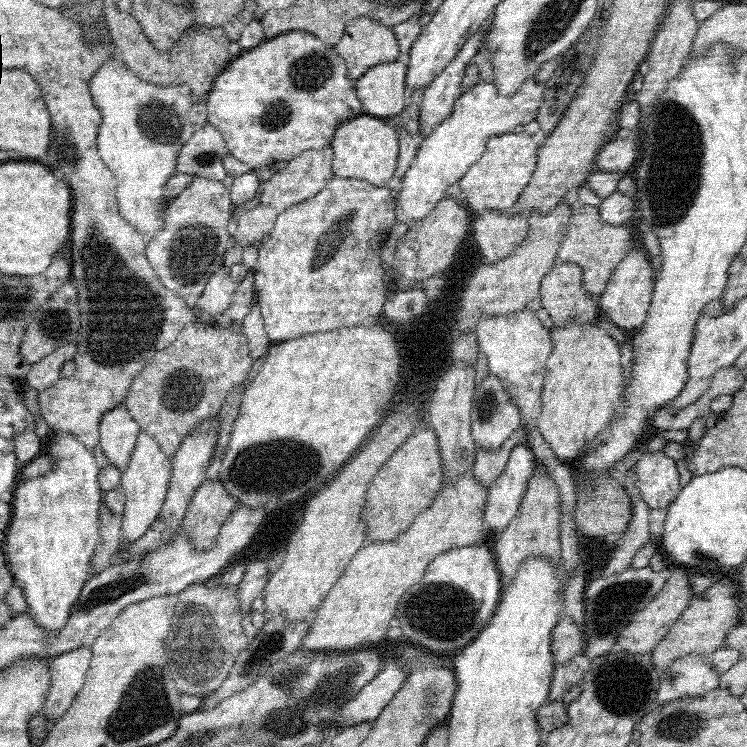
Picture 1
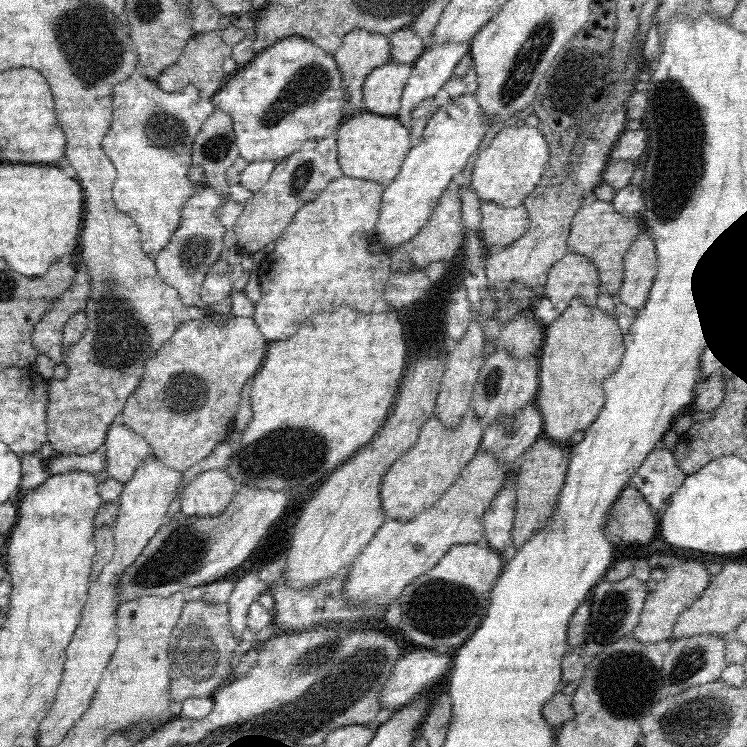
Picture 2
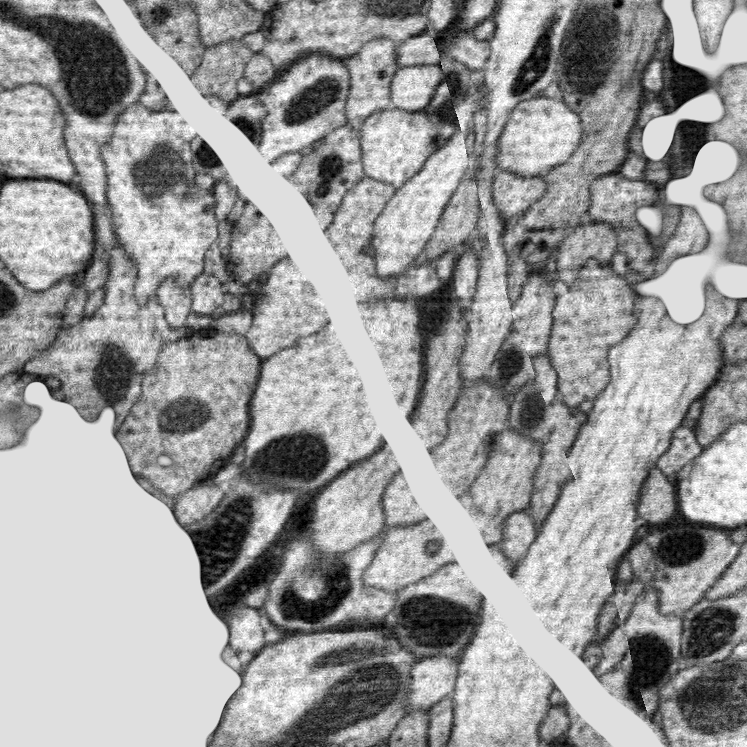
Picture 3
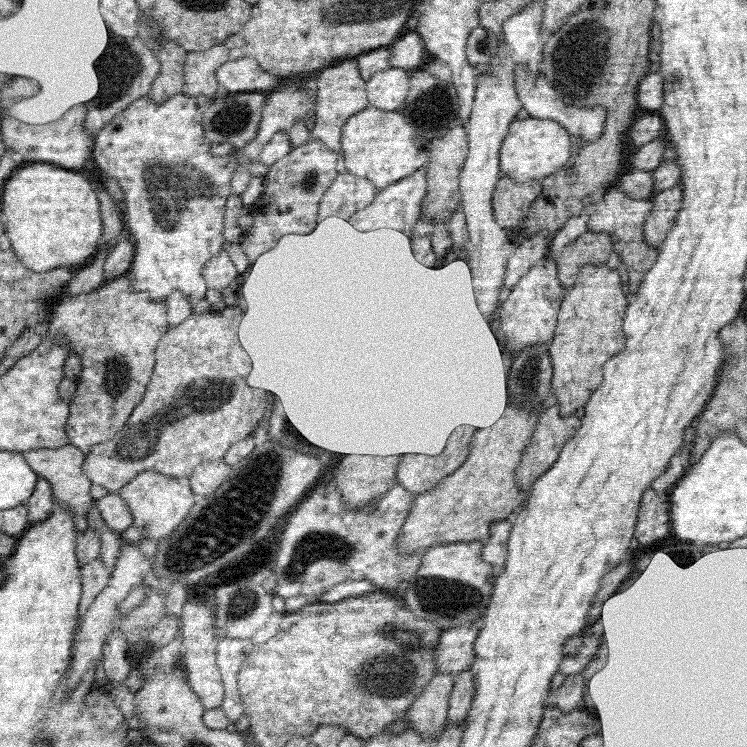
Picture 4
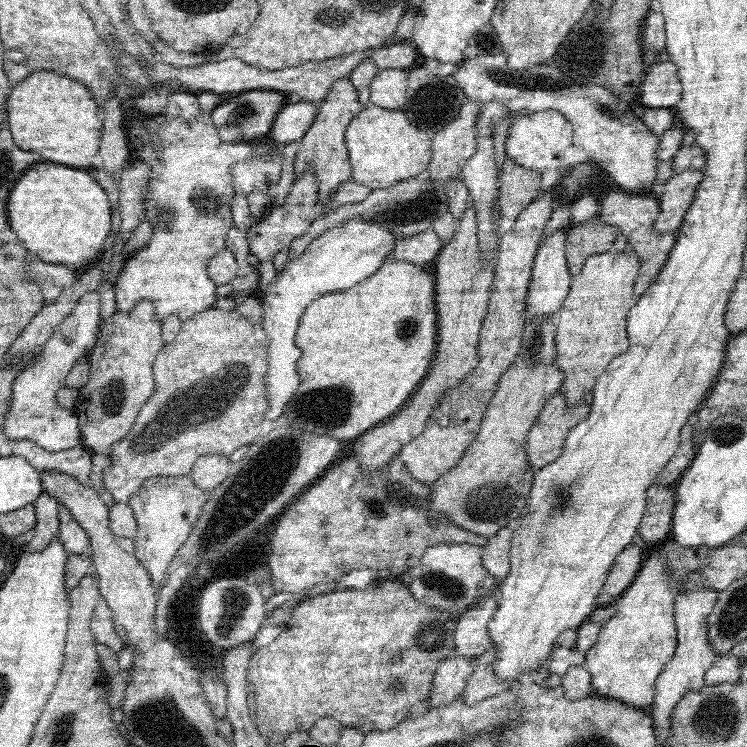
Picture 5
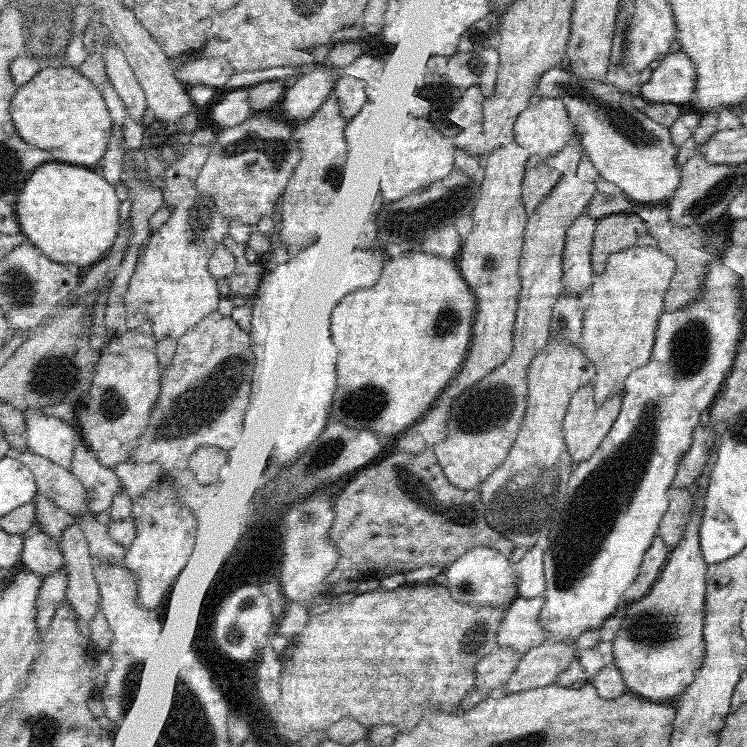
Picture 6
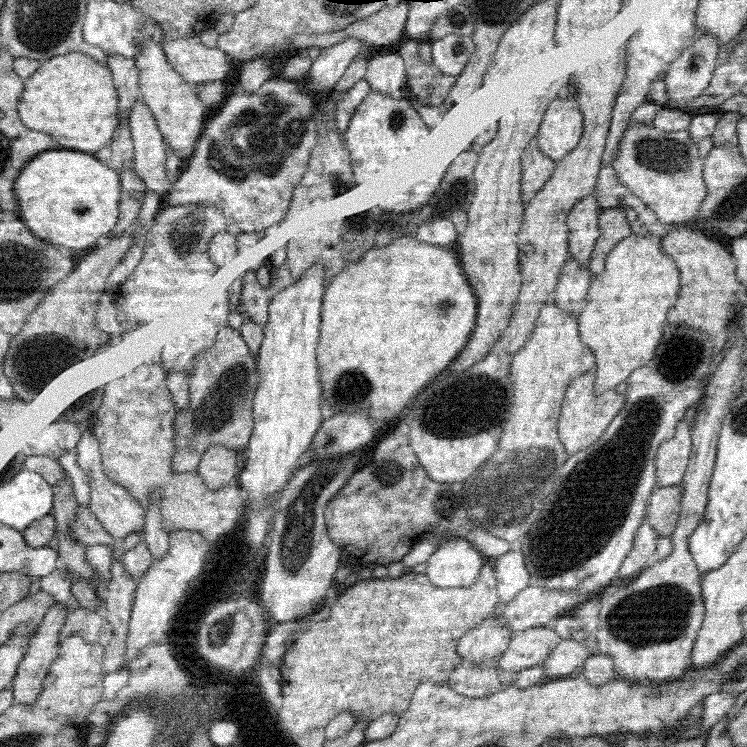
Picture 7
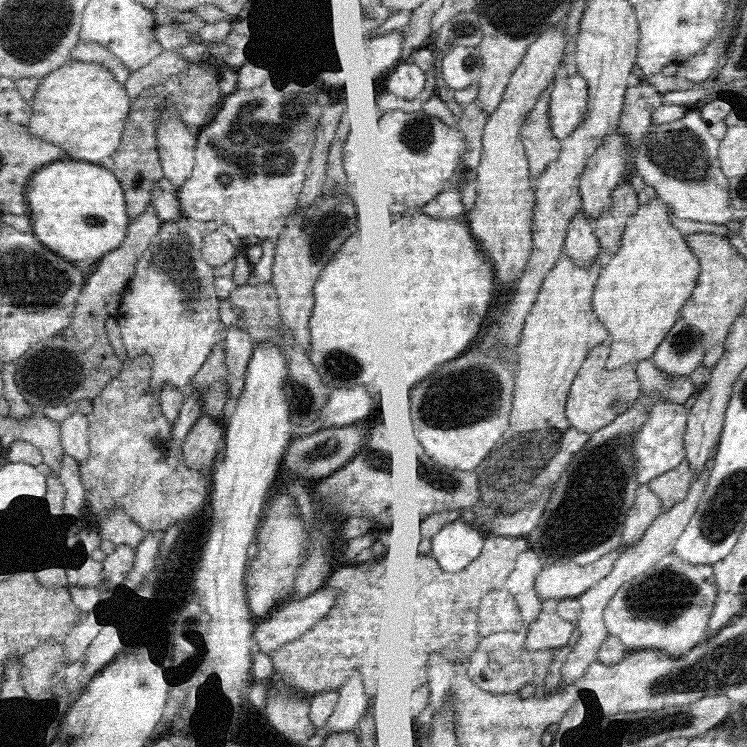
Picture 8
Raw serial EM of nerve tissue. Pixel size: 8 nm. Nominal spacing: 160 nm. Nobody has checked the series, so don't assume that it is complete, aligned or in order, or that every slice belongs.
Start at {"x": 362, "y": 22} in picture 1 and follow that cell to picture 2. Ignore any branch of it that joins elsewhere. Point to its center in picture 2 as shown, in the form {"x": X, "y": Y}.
{"x": 361, "y": 52}

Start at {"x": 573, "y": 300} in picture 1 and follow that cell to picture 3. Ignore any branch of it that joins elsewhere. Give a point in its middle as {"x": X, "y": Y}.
{"x": 597, "y": 242}

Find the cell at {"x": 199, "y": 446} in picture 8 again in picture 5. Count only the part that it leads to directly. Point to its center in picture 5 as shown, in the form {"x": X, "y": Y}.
{"x": 211, "y": 470}

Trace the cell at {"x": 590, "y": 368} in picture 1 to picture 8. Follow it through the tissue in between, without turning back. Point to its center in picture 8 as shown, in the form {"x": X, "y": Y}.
{"x": 639, "y": 295}

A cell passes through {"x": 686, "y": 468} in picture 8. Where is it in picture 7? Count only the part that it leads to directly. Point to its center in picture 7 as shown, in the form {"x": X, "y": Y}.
{"x": 664, "y": 509}

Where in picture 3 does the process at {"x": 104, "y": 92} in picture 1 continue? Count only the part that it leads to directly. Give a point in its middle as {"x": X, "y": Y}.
{"x": 161, "y": 220}

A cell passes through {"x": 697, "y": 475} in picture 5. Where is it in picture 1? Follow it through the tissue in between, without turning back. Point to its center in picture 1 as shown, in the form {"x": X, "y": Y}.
{"x": 710, "y": 526}

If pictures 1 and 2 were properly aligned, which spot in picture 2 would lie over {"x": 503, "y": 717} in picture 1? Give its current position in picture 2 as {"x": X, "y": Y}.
{"x": 503, "y": 717}

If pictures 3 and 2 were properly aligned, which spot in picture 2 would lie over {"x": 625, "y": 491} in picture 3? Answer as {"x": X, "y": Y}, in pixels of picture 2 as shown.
{"x": 613, "y": 513}

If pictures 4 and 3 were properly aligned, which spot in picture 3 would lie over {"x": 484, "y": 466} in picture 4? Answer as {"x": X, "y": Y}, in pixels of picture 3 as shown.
{"x": 501, "y": 468}

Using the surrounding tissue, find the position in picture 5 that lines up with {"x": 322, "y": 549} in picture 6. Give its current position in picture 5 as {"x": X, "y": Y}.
{"x": 300, "y": 540}

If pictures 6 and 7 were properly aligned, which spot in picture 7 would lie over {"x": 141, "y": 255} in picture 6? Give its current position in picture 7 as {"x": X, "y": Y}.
{"x": 134, "y": 244}

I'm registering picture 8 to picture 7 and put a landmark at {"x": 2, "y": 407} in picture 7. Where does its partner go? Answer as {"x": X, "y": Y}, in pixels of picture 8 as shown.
{"x": 6, "y": 417}

